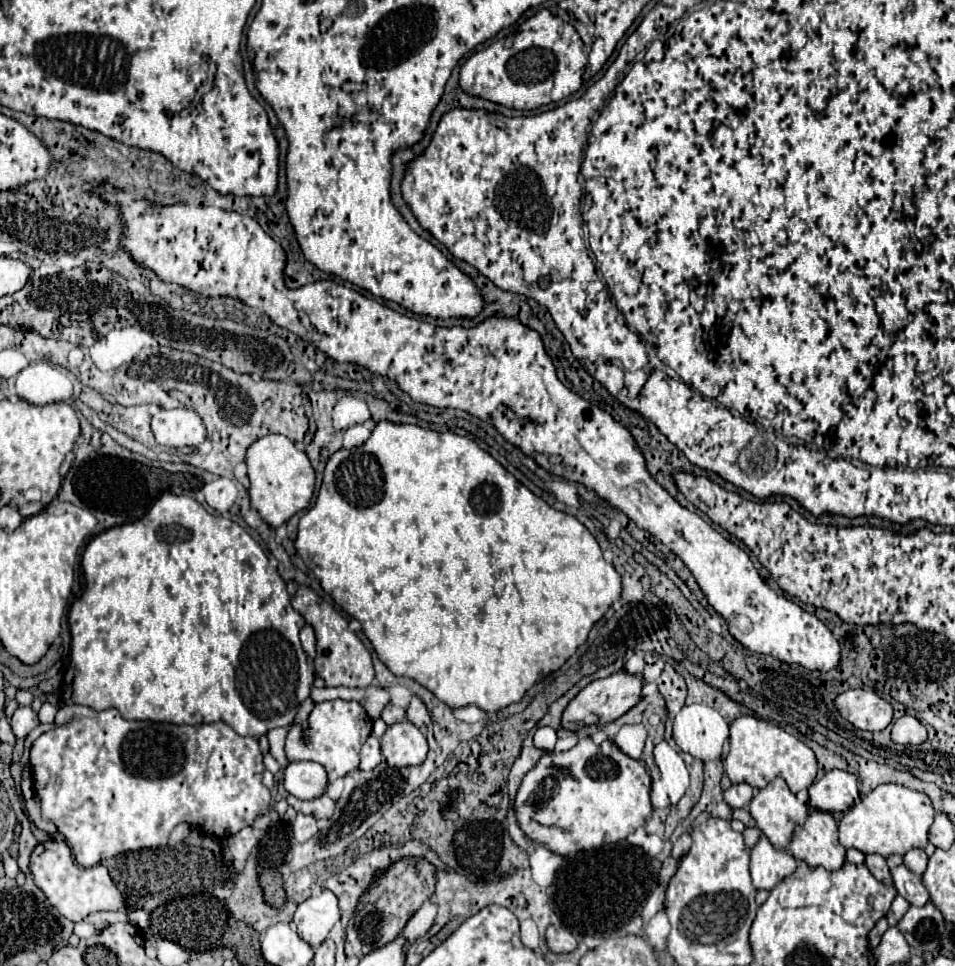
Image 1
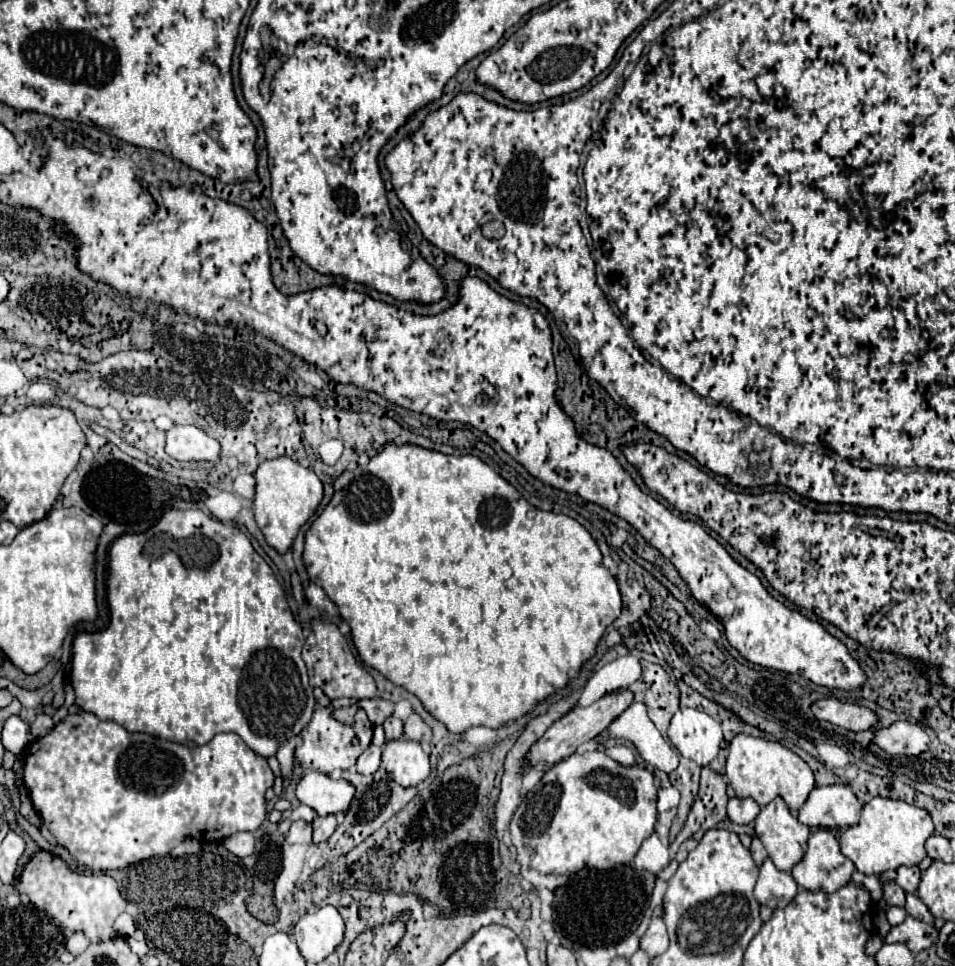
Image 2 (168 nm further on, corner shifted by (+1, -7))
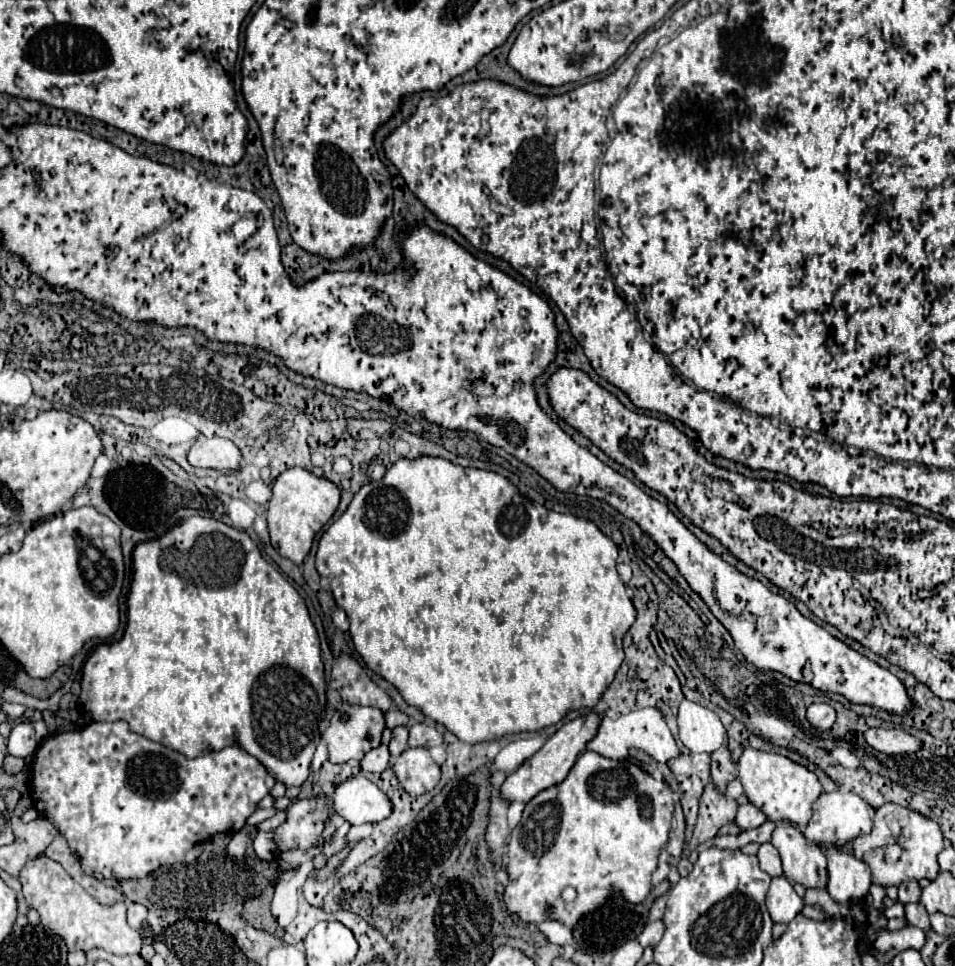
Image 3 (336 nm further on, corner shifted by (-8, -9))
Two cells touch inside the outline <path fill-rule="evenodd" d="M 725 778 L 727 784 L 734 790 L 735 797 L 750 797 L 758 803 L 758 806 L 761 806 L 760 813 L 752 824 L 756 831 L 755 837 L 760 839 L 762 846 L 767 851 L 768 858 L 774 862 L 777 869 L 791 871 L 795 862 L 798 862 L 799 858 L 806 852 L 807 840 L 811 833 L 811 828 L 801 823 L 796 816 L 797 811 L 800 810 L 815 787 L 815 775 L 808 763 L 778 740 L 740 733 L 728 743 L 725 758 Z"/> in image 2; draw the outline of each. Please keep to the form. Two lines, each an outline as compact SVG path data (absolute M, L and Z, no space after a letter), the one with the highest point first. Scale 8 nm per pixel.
M740 733L728 743L725 758L725 778L735 797L754 799L765 806L775 797L784 798L788 809L797 814L815 787L815 775L808 763L780 741Z
M777 796L768 805L761 806L760 813L752 825L756 831L755 837L760 839L762 846L767 851L768 858L774 862L777 869L791 871L795 862L798 862L806 852L811 828L801 823L797 816L788 809L784 798Z

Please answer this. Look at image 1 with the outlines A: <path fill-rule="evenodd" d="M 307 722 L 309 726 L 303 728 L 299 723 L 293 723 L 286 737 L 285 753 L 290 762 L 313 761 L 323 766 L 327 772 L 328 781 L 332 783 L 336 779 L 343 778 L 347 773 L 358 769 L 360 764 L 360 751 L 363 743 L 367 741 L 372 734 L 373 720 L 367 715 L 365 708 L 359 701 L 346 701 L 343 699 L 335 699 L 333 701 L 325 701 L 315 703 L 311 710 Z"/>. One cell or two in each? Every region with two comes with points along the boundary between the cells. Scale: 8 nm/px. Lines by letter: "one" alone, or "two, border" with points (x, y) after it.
A: one

